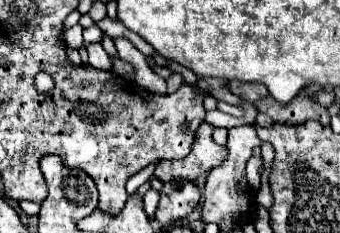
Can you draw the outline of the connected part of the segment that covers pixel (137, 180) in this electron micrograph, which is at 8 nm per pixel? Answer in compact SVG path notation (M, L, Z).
M155 161L149 164L145 169L142 169L139 173L133 175L133 177L127 181L126 191L129 195L134 194L141 185L150 179L158 163L159 161Z

